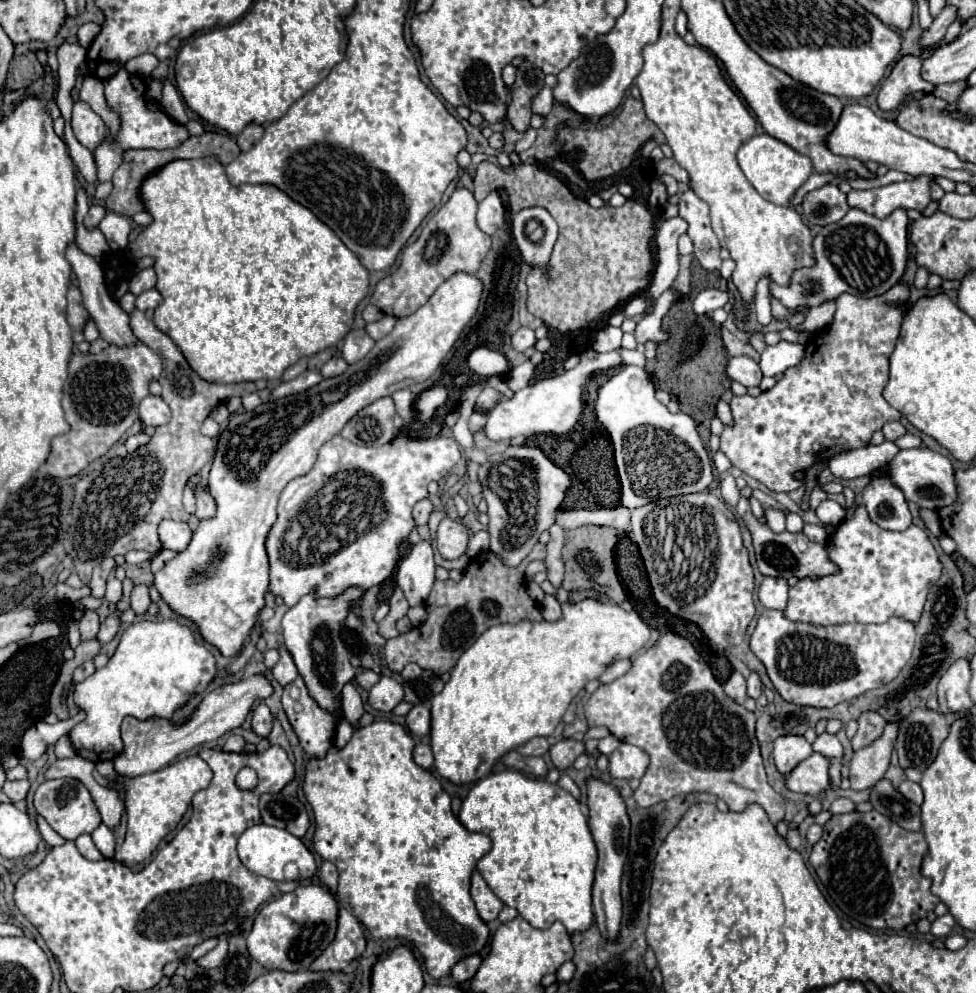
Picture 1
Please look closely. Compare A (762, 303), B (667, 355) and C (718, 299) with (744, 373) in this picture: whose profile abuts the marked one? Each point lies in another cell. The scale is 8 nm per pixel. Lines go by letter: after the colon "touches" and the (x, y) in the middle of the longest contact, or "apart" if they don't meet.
A: apart
B: touches (726, 372)
C: apart

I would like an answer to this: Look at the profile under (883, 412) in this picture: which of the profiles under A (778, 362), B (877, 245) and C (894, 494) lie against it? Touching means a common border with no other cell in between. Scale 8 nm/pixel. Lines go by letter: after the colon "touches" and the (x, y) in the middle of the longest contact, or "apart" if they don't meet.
A: touches (798, 362)
B: touches (866, 297)
C: apart

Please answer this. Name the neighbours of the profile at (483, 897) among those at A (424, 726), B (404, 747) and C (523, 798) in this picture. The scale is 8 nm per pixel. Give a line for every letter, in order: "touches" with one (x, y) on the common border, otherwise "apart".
A: apart
B: touches (472, 898)
C: touches (489, 887)

